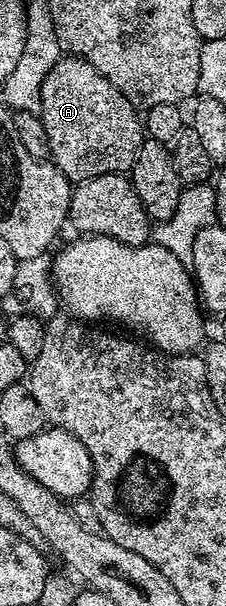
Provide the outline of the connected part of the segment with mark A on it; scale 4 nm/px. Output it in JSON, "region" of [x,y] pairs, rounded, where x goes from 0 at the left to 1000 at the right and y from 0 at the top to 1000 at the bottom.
{"region":[[[283,91],[248,102],[235,112],[217,116],[217,122],[199,122],[199,135],[181,135],[181,168],[173,170],[168,186],[190,198],[199,221],[217,221],[221,262],[261,276],[270,287],[288,287],[296,295],[319,300],[429,294],[447,287],[500,287],[504,284],[531,287],[575,285],[588,267],[615,252],[615,244],[642,229],[642,205],[606,180],[544,160],[535,149],[518,149],[518,142],[500,142],[500,135],[482,135],[482,129],[465,129],[465,122],[447,122],[403,104],[385,99],[363,99],[354,92]]]}

